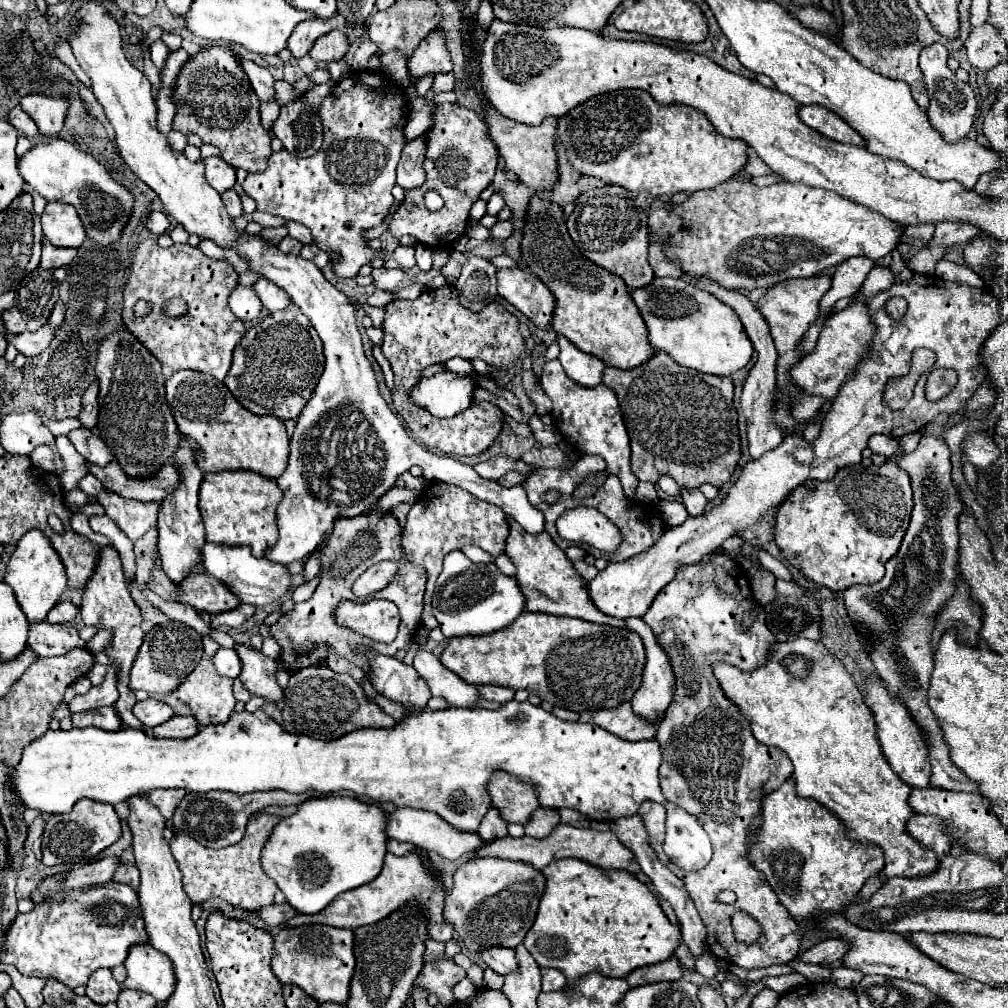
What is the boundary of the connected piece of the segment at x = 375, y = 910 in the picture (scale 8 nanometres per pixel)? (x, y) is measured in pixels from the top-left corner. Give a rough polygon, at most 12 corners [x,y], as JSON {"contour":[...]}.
{"contour":[[388,853],[380,877],[286,925],[356,929],[406,903],[446,943],[444,885],[420,855]]}

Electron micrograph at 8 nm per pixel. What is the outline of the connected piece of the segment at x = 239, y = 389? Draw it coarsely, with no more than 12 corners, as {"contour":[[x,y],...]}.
{"contour":[[290,303],[236,345],[224,379],[256,415],[298,419],[322,341]]}

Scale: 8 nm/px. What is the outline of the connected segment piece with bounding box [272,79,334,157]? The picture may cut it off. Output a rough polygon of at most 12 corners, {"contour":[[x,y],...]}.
{"contour":[[330,79],[280,109],[274,137],[296,157],[322,145],[316,107]]}

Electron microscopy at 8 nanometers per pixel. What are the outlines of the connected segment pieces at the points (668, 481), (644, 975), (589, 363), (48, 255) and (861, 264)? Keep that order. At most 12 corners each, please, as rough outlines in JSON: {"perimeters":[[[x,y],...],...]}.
{"perimeters":[[[662,475],[658,485],[670,497],[682,491],[672,477]],[[676,957],[626,975],[630,987],[678,981],[682,967]],[[558,335],[566,375],[578,385],[602,383],[606,365]],[[44,237],[42,269],[66,267],[76,249],[60,249]],[[852,257],[834,271],[822,297],[832,311],[840,297],[854,295],[874,267],[868,257]]]}

